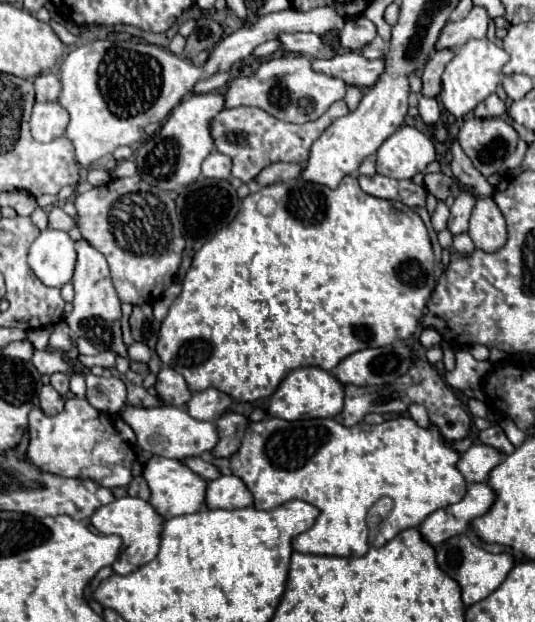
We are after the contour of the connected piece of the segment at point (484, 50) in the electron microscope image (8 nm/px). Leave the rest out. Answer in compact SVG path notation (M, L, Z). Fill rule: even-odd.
M470 39L464 47L460 47L454 55L454 59L446 65L446 71L442 75L442 91L440 99L444 107L454 115L454 117L464 117L470 113L478 103L482 103L488 95L492 95L500 83L500 73L502 67L508 63L508 53L498 47L496 43L484 39Z

